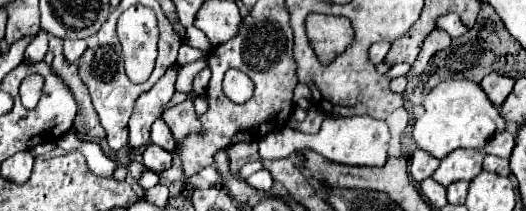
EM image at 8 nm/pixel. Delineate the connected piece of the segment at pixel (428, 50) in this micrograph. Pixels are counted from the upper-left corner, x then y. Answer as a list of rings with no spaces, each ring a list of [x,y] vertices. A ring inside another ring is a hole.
[[[434,29],[434,31],[424,39],[422,49],[420,49],[420,55],[418,55],[416,61],[410,65],[410,73],[418,77],[418,75],[424,71],[424,67],[428,65],[430,57],[432,57],[436,51],[440,51],[440,49],[446,49],[446,47],[450,45],[450,41],[452,41],[452,39],[450,39],[450,35],[448,35],[446,31]]]

